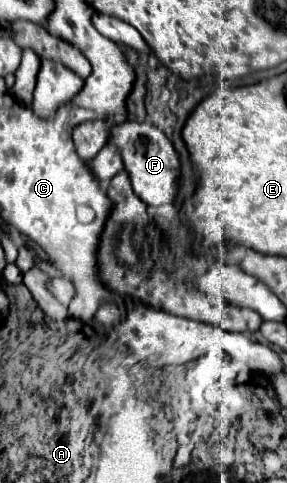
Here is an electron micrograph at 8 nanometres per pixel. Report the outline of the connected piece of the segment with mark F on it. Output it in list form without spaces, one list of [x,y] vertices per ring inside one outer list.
[[[124,122],[112,130],[112,142],[120,148],[124,168],[130,174],[132,188],[140,200],[150,206],[174,204],[180,180],[180,156],[168,136],[150,122]]]

